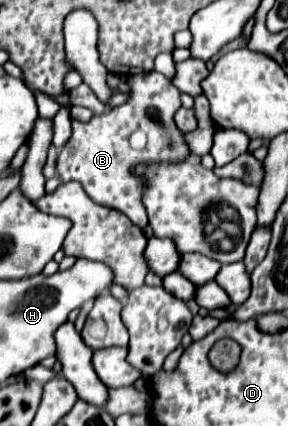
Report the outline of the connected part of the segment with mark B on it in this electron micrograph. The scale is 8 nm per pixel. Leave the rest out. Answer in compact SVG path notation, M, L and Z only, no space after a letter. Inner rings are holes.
M140 72L130 80L130 100L118 108L108 110L102 116L92 116L88 122L72 120L72 136L70 140L62 146L56 162L56 170L62 178L62 182L80 182L84 192L98 204L114 208L122 214L126 214L136 226L146 228L148 216L146 208L142 206L142 190L146 188L146 178L136 178L134 166L138 164L158 164L158 162L184 162L186 156L190 156L190 148L186 146L184 132L174 126L174 114L182 106L180 102L180 90L162 74L158 72ZM140 134L140 140L132 142L132 136Z

